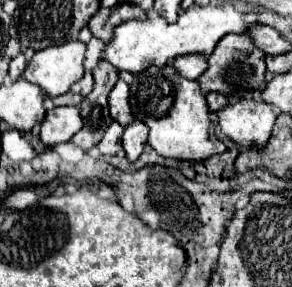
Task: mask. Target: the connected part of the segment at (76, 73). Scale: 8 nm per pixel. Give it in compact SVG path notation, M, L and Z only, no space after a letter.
M82 41L50 45L34 53L24 77L40 85L48 97L64 95L84 75L84 53L86 45Z

